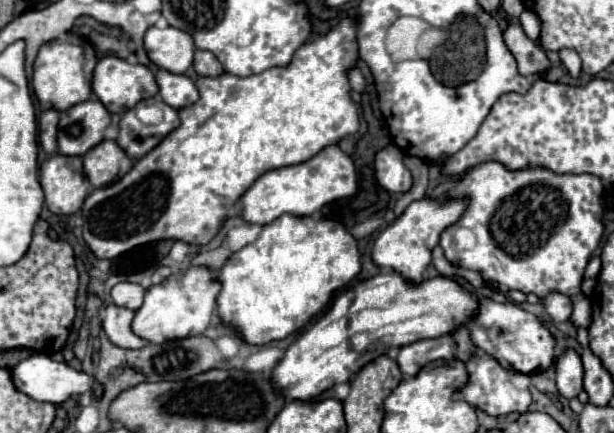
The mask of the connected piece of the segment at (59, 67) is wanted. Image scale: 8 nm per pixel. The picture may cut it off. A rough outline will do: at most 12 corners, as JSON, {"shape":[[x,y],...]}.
{"shape":[[88,41],[42,45],[32,87],[44,109],[92,99]]}

